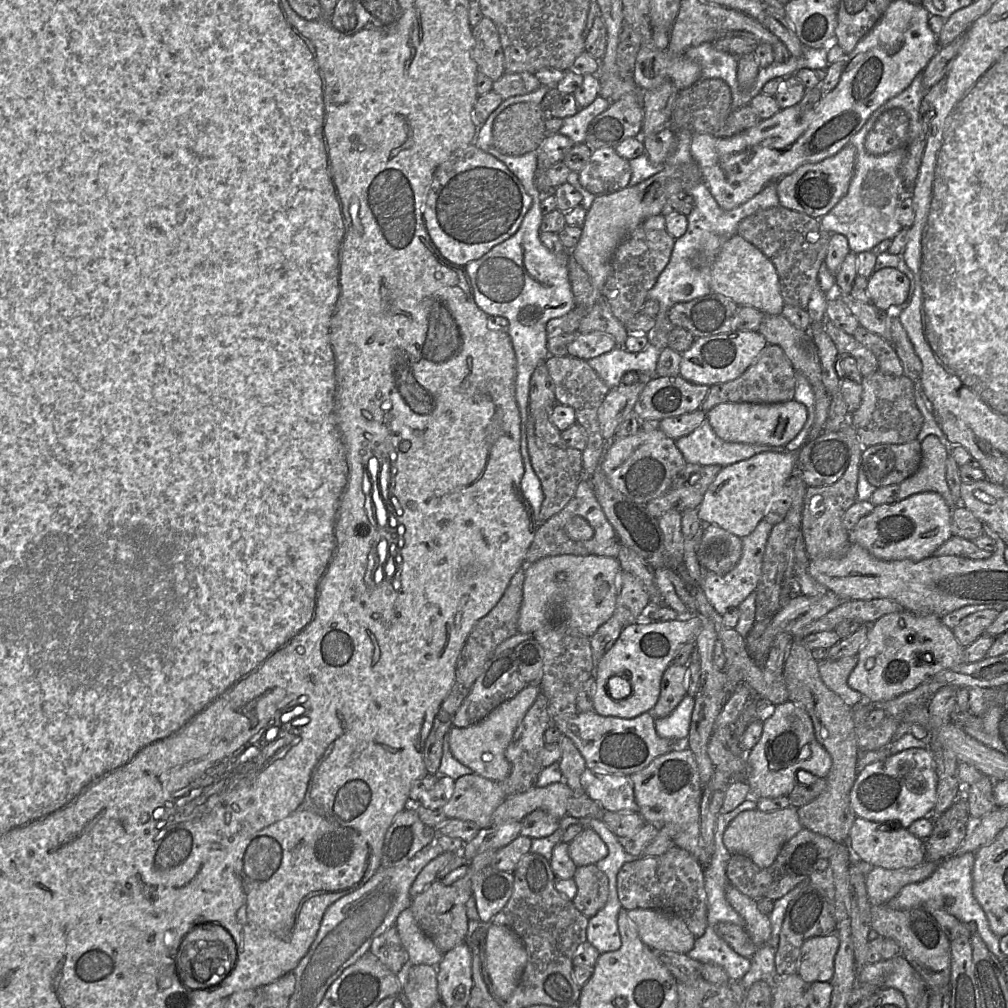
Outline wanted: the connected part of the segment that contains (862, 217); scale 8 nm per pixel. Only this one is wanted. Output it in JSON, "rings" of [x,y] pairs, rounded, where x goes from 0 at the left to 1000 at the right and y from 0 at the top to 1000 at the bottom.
{"rings":[[[874,105],[865,112],[856,126],[843,138],[849,149],[849,159],[847,173],[838,194],[820,212],[815,214],[814,222],[823,231],[832,231],[841,237],[842,246],[845,250],[852,252],[857,249],[864,249],[870,242],[878,237],[886,237],[896,226],[888,214],[891,203],[895,200],[894,190],[896,190],[896,180],[891,172],[891,168],[896,158],[900,154],[899,147],[891,147],[876,154],[865,154],[858,149],[857,141],[859,135],[866,127],[869,119],[874,113]]]}

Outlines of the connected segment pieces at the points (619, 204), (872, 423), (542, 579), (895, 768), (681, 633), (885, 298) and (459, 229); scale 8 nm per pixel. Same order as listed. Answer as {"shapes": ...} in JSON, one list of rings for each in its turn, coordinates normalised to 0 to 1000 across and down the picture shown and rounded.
{"shapes":[[[[661,166],[630,185],[590,194],[581,210],[574,239],[566,252],[583,272],[587,285],[592,290],[596,292],[605,269],[606,255],[614,241],[641,216],[656,212],[664,197],[674,191],[680,191],[678,171],[674,167]]],[[[872,367],[855,376],[853,403],[844,411],[844,421],[855,442],[897,440],[910,435],[916,413],[908,400],[909,380],[898,372],[887,374]]],[[[587,550],[545,552],[523,560],[514,627],[529,629],[557,611],[559,620],[585,633],[610,607],[617,567],[611,554]]],[[[903,742],[858,760],[843,786],[850,811],[868,815],[890,815],[900,822],[908,813],[925,808],[929,796],[930,768],[921,742]]],[[[692,610],[684,615],[630,617],[619,621],[610,639],[590,662],[589,706],[598,711],[627,713],[647,705],[654,693],[658,668],[674,644],[679,639],[688,636],[695,624],[696,615]]],[[[878,265],[861,277],[864,301],[874,308],[886,308],[896,302],[902,293],[903,279],[891,266]]],[[[467,142],[447,153],[432,170],[419,215],[438,254],[451,263],[462,263],[511,232],[527,201],[527,194],[505,167]]]]}

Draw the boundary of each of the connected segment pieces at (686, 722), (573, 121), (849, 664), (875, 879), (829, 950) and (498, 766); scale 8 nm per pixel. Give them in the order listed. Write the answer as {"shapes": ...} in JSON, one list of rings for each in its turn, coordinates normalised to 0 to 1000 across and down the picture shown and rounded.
{"shapes":[[[[681,689],[670,704],[660,712],[650,712],[652,728],[673,738],[680,738],[683,731],[688,691]]],[[[593,94],[583,105],[574,107],[569,114],[559,117],[559,123],[554,132],[566,138],[569,143],[580,142],[585,121],[600,110],[605,102],[605,100]]],[[[851,651],[833,653],[823,656],[812,656],[813,669],[817,679],[832,689],[842,700],[848,701],[857,696],[857,690],[842,682],[840,675],[851,657]]],[[[917,854],[911,859],[894,862],[867,860],[859,868],[859,883],[864,898],[880,897],[892,884],[904,876],[923,870],[933,855]]],[[[829,926],[806,930],[794,940],[790,965],[802,976],[823,974],[833,932]]],[[[522,681],[511,691],[493,700],[478,715],[462,722],[448,721],[445,724],[445,742],[449,751],[479,772],[490,776],[501,774],[507,765],[507,759],[501,750],[502,743],[535,689],[535,681]]]]}

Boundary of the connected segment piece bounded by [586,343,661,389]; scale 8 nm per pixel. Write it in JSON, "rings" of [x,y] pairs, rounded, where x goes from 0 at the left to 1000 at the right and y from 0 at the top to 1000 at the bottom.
{"rings":[[[646,340],[635,349],[624,349],[616,343],[581,357],[596,377],[607,386],[616,380],[624,369],[631,369],[641,375],[651,373],[651,361],[656,347]]]}

